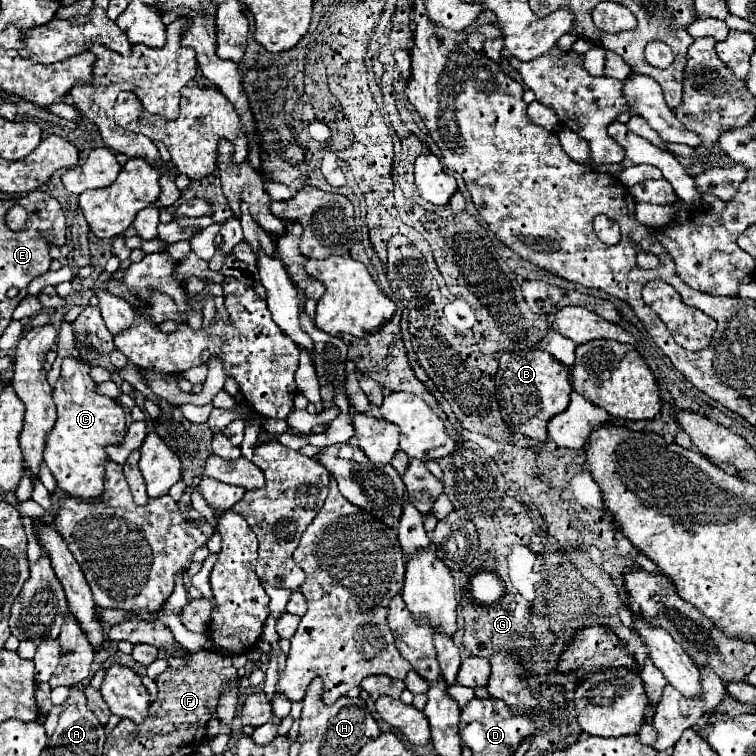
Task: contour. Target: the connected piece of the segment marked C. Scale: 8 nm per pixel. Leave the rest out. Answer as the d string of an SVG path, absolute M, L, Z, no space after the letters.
M63 360L61 378L53 390L57 422L55 428L49 432L45 446L45 464L57 480L57 486L65 494L83 502L103 496L103 466L109 462L105 448L119 446L127 430L125 410L117 400L105 398L95 392L95 382L91 380L89 370L91 364L85 360Z

